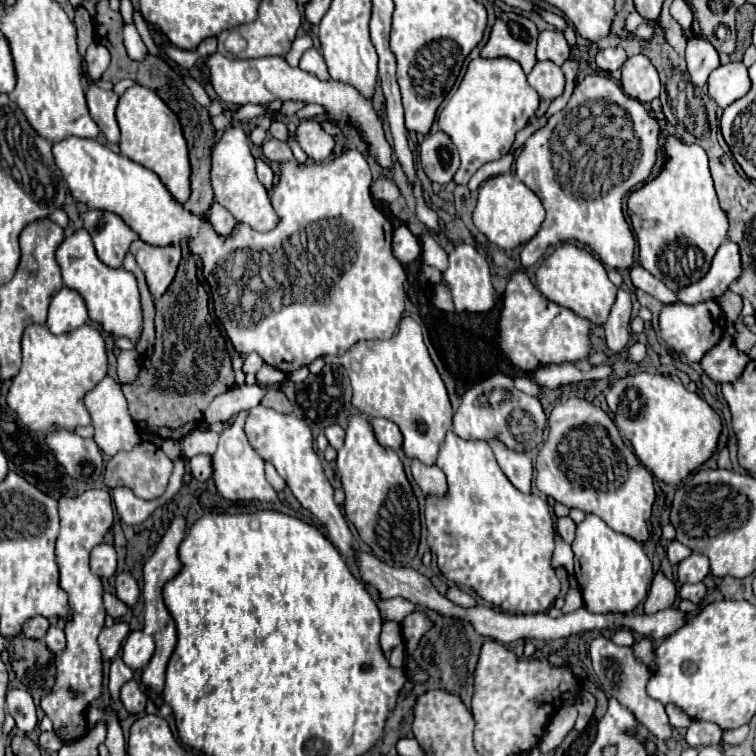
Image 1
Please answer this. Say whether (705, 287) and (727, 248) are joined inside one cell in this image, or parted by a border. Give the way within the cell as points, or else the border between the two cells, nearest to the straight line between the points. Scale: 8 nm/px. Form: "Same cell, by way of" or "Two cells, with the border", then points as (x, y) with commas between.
Same cell, by way of (719, 268)

